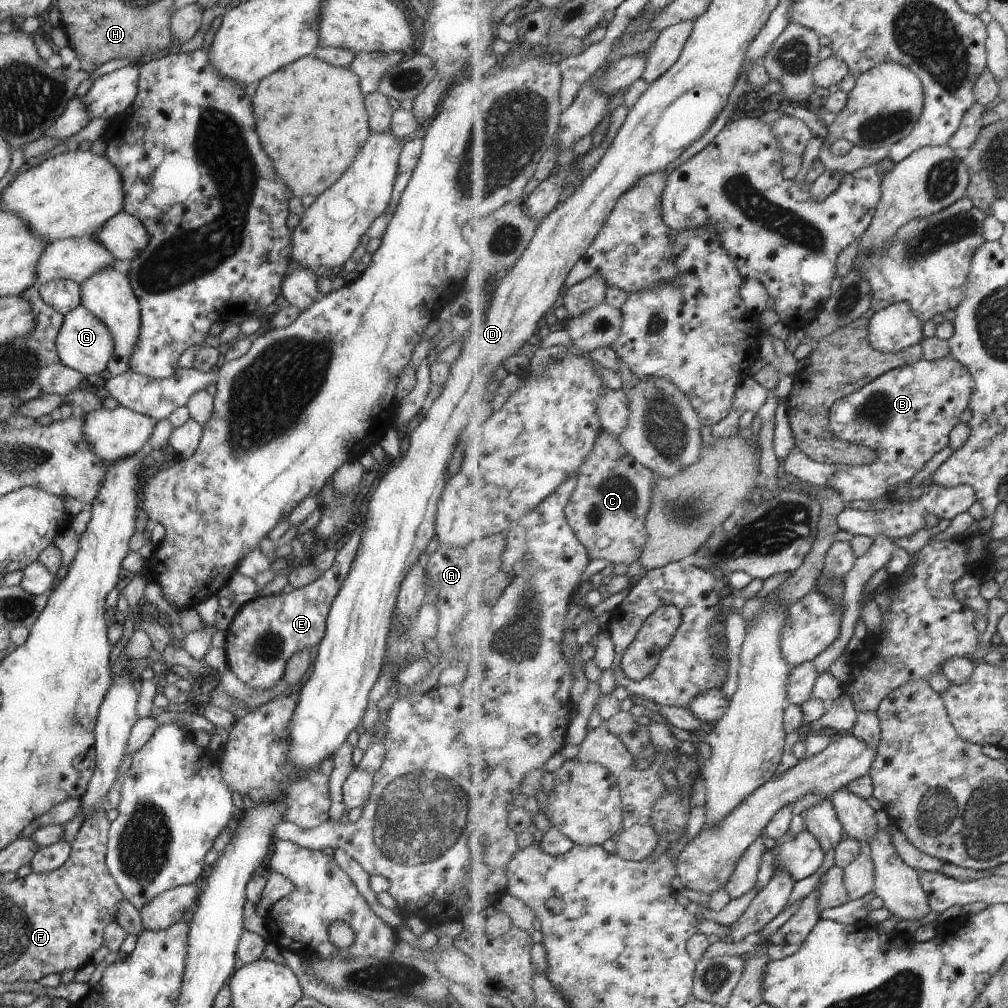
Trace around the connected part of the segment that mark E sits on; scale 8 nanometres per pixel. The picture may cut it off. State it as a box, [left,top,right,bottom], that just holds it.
[224,522,364,688]

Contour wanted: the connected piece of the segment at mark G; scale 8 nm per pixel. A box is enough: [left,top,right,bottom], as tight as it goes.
[55,304,113,377]

